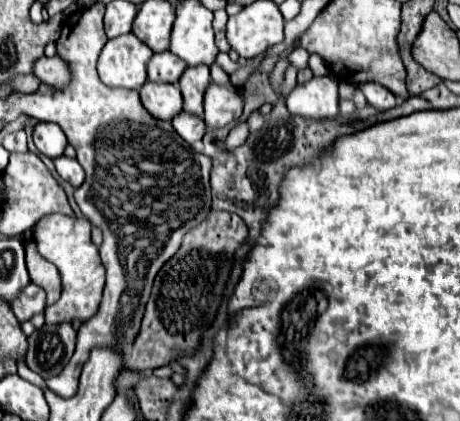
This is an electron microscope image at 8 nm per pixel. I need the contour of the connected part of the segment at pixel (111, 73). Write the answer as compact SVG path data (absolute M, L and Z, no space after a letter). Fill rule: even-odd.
M136 35L110 39L98 59L98 73L108 87L140 89L146 83L146 65L154 53Z

